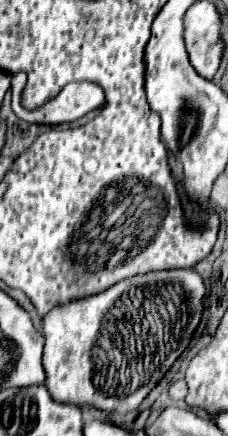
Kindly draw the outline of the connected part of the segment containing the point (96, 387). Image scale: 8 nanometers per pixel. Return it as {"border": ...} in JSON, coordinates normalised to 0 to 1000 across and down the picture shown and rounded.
{"border":[[[816,615],[579,633],[491,651],[474,665],[412,674],[404,683],[342,683],[333,693],[237,702],[184,734],[202,775],[184,835],[219,908],[272,927],[386,927],[500,954],[544,954],[553,945],[596,940],[825,798],[895,725],[895,683],[904,661],[877,628]]]}

